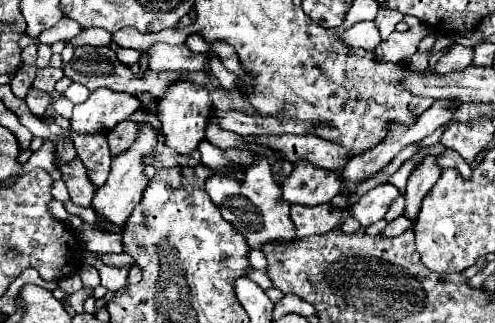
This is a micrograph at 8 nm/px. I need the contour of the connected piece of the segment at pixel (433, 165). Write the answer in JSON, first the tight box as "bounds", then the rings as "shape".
{"bounds":[404,155,442,219],"shape":[[[426,155],[422,159],[422,163],[412,171],[412,175],[408,177],[406,193],[404,193],[406,195],[406,209],[404,209],[406,217],[416,219],[424,195],[438,181],[440,173],[442,173],[442,169],[438,167],[438,157],[436,155]]]}

